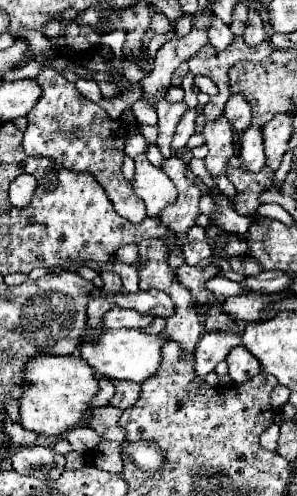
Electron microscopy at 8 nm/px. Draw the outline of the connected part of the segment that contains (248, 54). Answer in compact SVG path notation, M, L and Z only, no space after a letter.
M236 36L234 42L222 52L214 50L212 46L206 46L206 50L202 50L202 54L196 54L194 58L190 58L190 62L188 62L190 72L212 78L212 82L220 90L216 96L210 96L210 102L204 106L204 114L206 114L208 120L214 120L216 116L222 116L224 104L230 98L228 70L240 60L256 62L256 60L266 58L270 52L272 52L272 46L266 40L258 48L250 48L250 46L244 44L244 40L240 36Z

